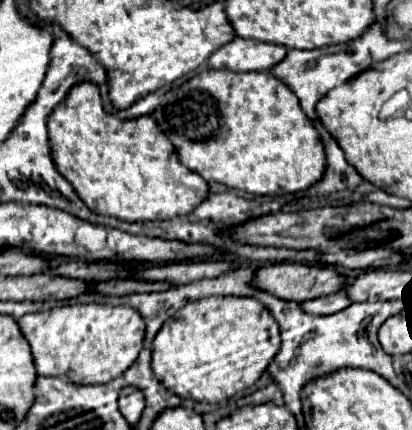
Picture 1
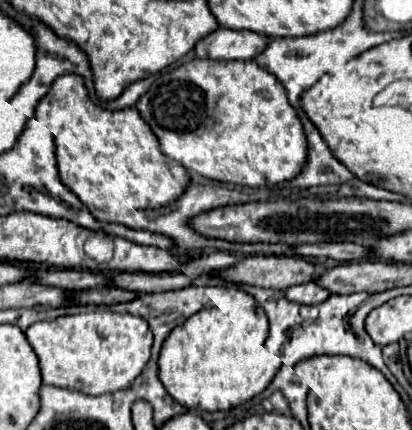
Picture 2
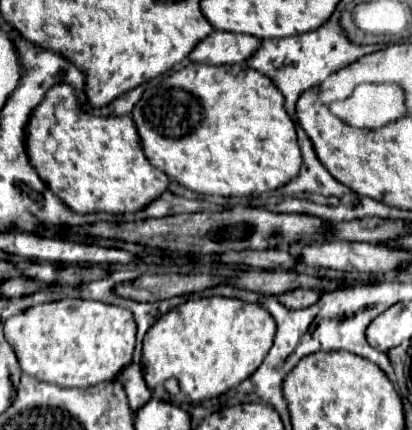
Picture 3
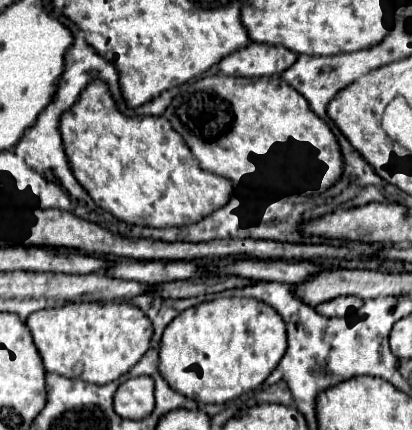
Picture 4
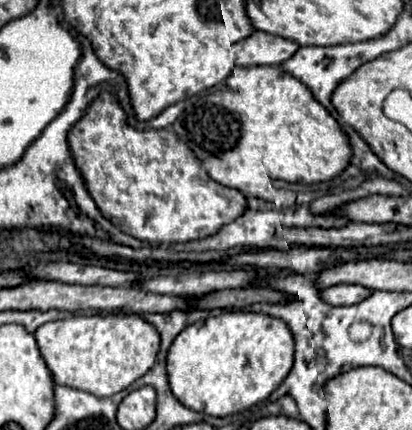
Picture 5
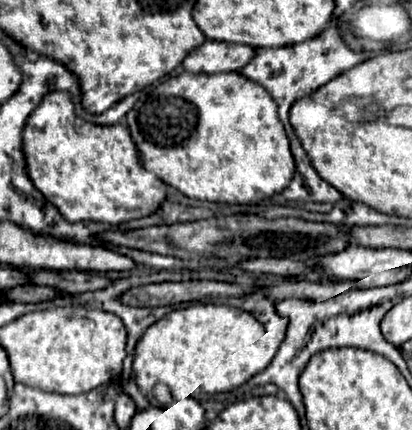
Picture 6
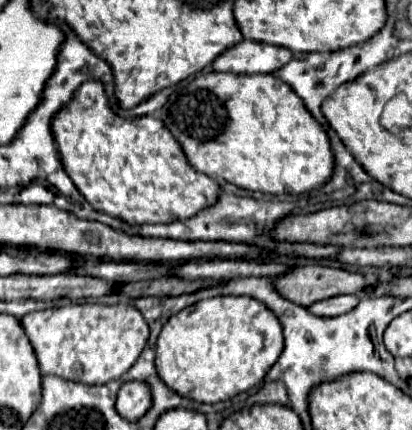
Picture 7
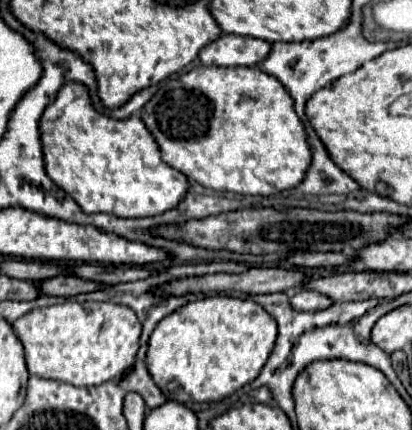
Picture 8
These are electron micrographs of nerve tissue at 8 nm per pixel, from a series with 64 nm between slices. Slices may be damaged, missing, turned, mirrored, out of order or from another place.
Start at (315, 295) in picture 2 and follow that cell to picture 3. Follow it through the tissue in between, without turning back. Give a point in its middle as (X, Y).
(298, 299)

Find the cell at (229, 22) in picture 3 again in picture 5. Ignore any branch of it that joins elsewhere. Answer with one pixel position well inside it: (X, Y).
(327, 5)

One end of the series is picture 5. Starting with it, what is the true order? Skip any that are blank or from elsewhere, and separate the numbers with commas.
5, 4, 7, 1, 2, 8, 6, 3

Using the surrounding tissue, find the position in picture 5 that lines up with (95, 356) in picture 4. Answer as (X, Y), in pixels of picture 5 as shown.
(98, 369)

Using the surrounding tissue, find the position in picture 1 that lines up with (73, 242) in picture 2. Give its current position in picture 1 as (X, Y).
(63, 233)

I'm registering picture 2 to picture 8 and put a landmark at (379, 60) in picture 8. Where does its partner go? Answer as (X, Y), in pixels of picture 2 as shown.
(369, 51)

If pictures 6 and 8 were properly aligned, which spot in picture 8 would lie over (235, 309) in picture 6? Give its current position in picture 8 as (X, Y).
(246, 301)

